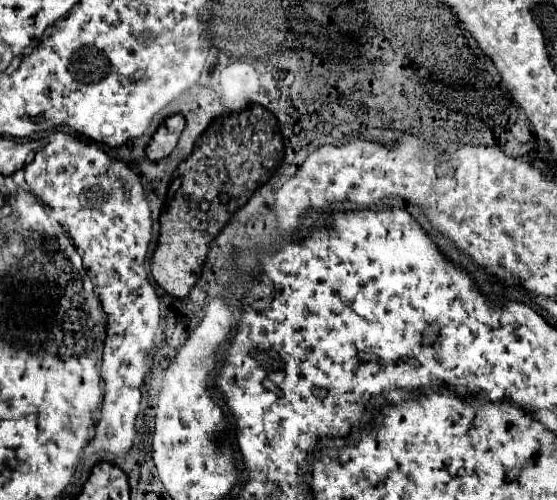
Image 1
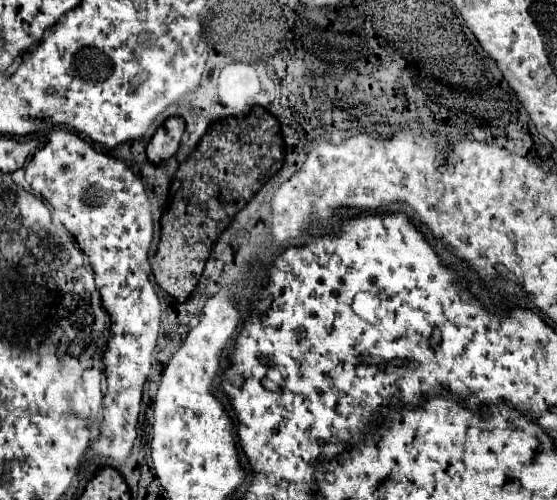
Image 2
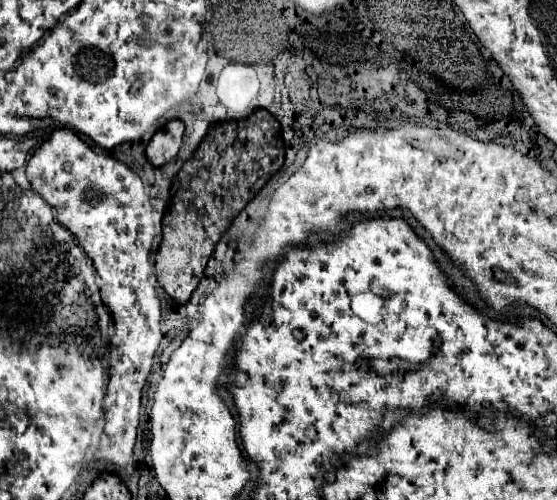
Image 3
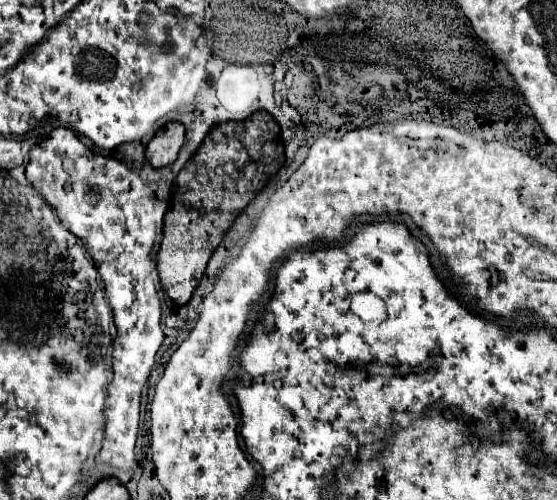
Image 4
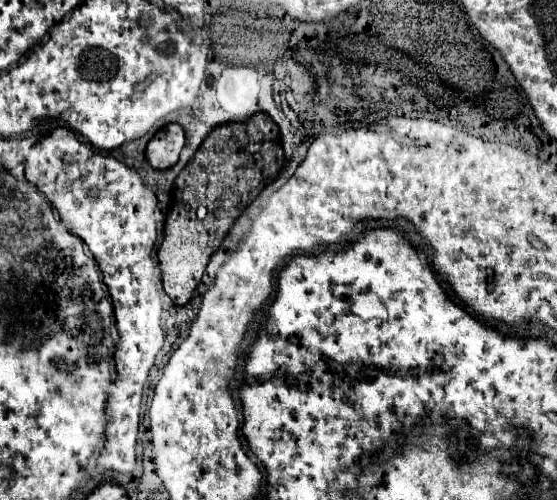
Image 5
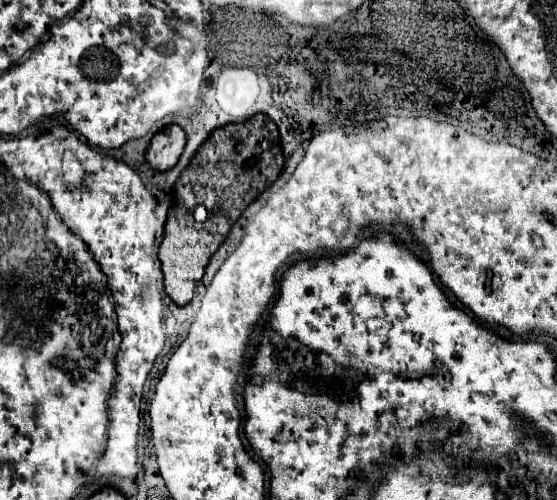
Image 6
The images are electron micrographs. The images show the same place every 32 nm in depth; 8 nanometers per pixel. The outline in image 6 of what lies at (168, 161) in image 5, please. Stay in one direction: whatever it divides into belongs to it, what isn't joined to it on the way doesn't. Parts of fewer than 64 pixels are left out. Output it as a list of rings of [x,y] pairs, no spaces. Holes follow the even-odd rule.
[[[176,124],[160,130],[152,142],[150,142],[150,148],[148,148],[148,162],[154,170],[158,172],[166,172],[170,168],[176,166],[180,154],[182,154],[182,148],[186,144],[186,136],[184,136],[184,130]]]

